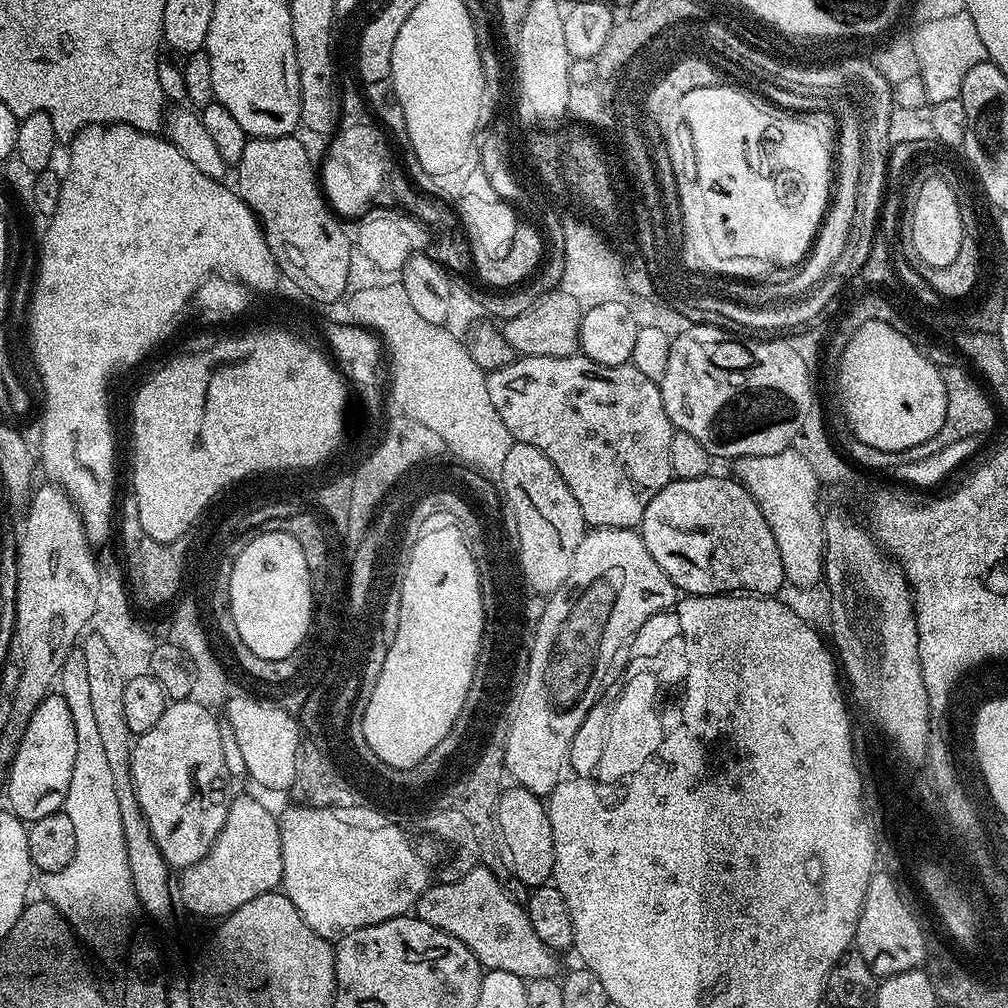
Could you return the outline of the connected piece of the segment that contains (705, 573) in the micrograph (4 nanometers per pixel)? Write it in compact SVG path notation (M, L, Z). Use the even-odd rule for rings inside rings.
M709 474L702 478L694 478L693 480L673 479L653 498L650 506L646 506L646 514L638 526L640 537L646 542L646 550L650 550L654 562L658 562L658 566L662 566L666 578L670 578L670 582L674 582L674 586L681 593L690 596L722 596L725 594L772 596L773 594L779 593L776 591L778 591L780 587L785 587L784 567L782 566L782 558L778 554L778 542L774 542L774 534L770 534L770 526L766 522L762 510L756 504L756 499L748 492L740 492L743 484L737 482L735 479L732 480L727 480L724 476L715 476L715 474Z

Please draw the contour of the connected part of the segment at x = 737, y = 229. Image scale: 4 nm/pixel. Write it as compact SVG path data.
M731 82L690 90L682 98L678 107L678 116L684 119L684 124L688 127L688 136L692 139L692 156L696 159L694 179L699 184L704 184L706 194L710 194L712 199L708 232L714 237L712 244L716 244L716 249L724 252L724 256L764 256L764 260L796 260L796 256L808 256L817 239L830 203L828 182L830 186L830 177L834 172L834 132L830 124L830 129L828 129L826 121L819 120L816 116L806 115L788 112L783 108L775 108L755 91L737 86L735 83L732 85Z

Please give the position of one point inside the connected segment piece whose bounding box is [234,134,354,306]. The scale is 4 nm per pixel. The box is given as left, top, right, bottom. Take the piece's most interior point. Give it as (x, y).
(279, 183)

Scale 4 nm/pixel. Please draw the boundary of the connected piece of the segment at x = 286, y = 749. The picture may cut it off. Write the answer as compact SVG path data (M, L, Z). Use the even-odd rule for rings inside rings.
M232 694L227 698L229 700L224 708L223 719L233 728L243 761L246 762L247 777L272 792L291 789L295 780L292 777L293 756L297 751L297 743L302 739L297 717L275 702L264 698L255 700L256 696L252 694Z

